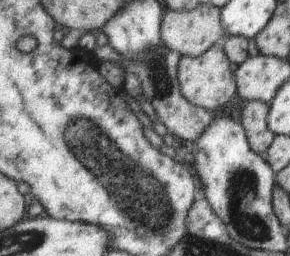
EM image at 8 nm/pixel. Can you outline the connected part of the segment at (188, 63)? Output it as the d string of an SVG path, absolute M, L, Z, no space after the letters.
M214 44L197 57L180 56L176 67L178 88L189 103L215 113L220 111L223 103L227 103L233 97L236 85L233 85L229 61L227 61L225 54L219 44Z

